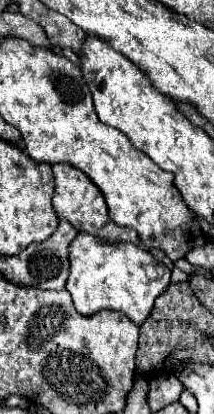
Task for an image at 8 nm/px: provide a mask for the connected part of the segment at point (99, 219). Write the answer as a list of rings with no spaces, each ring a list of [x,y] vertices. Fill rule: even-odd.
[[[55,163],[53,165],[53,175],[55,175],[53,207],[55,207],[57,215],[59,215],[59,219],[67,219],[69,223],[73,223],[73,227],[77,231],[85,231],[85,233],[97,235],[99,239],[109,241],[109,243],[117,243],[117,241],[127,241],[127,243],[135,243],[135,245],[141,243],[135,229],[131,229],[131,227],[119,227],[119,225],[115,225],[111,221],[111,217],[107,213],[107,203],[105,203],[103,193],[77,167],[73,167],[69,163]]]

